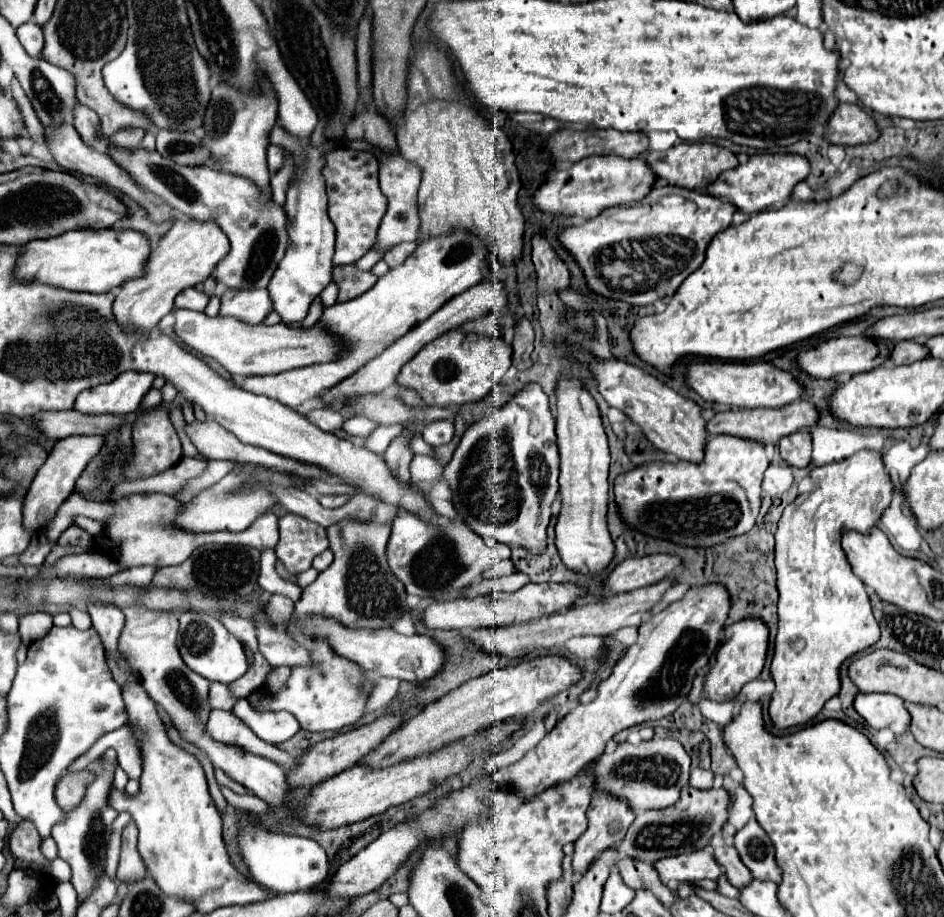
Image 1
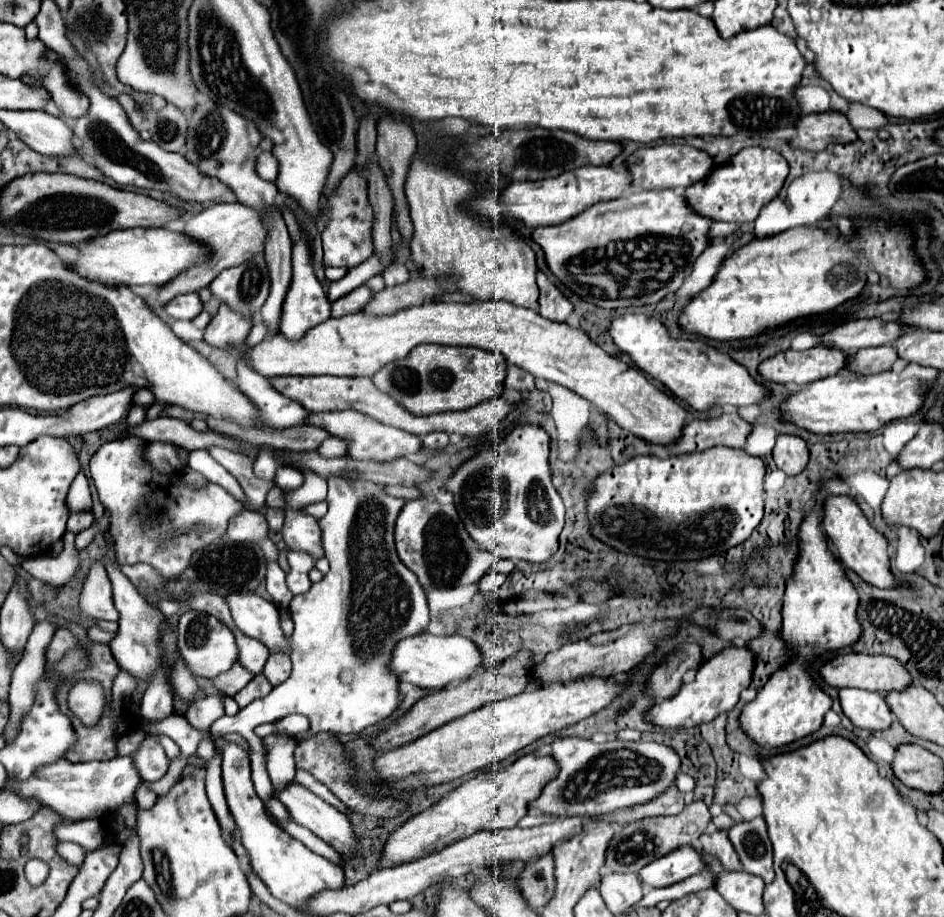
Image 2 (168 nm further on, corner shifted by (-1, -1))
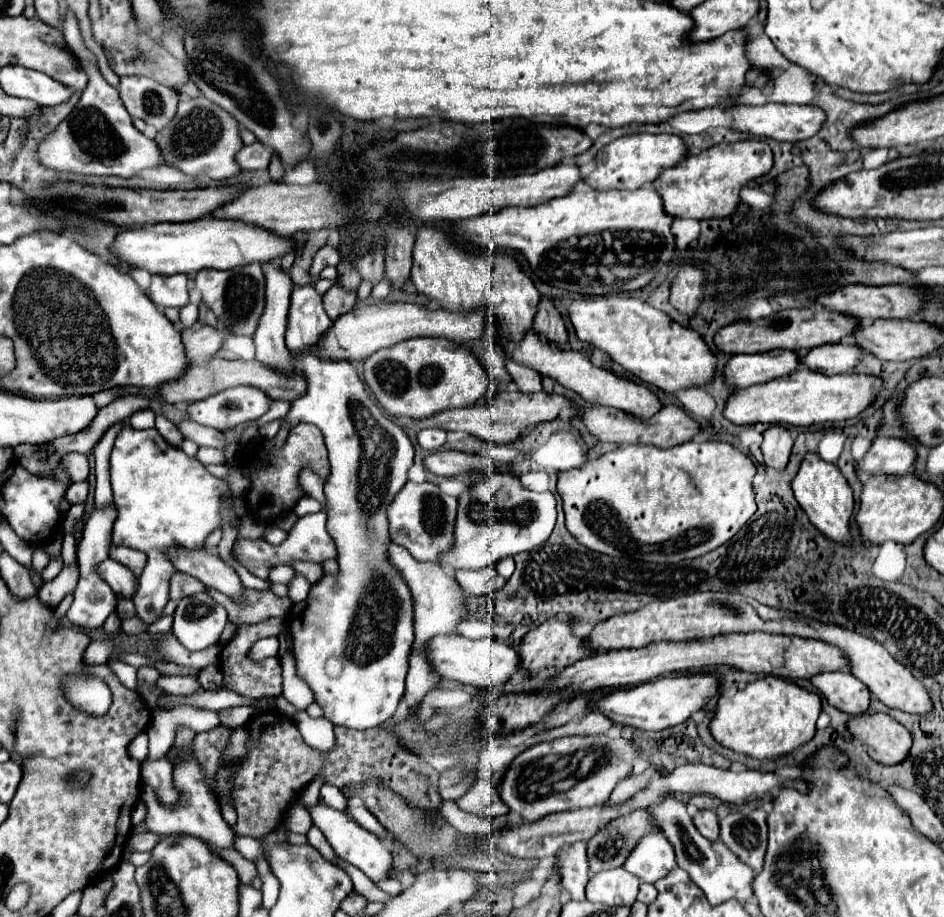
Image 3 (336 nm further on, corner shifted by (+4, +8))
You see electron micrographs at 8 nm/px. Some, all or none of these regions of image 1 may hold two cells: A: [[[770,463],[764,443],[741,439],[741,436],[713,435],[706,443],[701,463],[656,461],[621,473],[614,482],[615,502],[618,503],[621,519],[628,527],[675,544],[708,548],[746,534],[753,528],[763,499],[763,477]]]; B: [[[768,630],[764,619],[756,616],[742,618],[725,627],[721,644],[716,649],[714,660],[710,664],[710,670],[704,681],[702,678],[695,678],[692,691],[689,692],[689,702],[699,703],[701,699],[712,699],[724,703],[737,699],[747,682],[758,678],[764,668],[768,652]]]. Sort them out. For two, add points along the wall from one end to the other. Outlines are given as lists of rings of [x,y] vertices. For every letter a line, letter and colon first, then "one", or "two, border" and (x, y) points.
A: one
B: one

